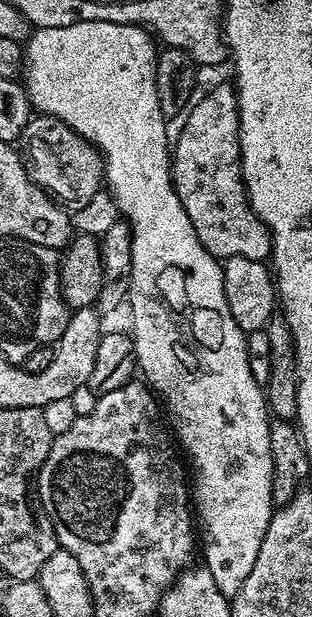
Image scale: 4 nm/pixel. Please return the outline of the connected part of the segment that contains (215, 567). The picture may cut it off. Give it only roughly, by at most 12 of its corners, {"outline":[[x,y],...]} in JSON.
{"outline":[[34,30],[23,86],[101,152],[139,375],[232,601],[275,510],[246,332],[173,188],[158,44]]}

